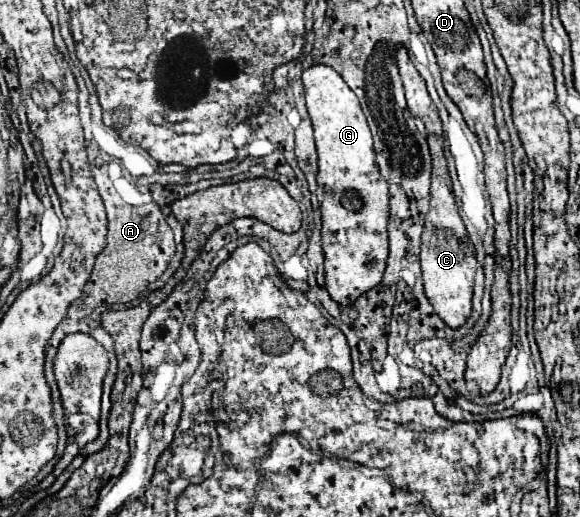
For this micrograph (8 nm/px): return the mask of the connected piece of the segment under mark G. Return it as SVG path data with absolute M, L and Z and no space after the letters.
M317 64L303 70L303 84L319 152L317 184L325 192L321 202L325 288L335 302L349 306L377 286L385 272L389 254L389 186L375 164L373 138L361 104L339 72Z

